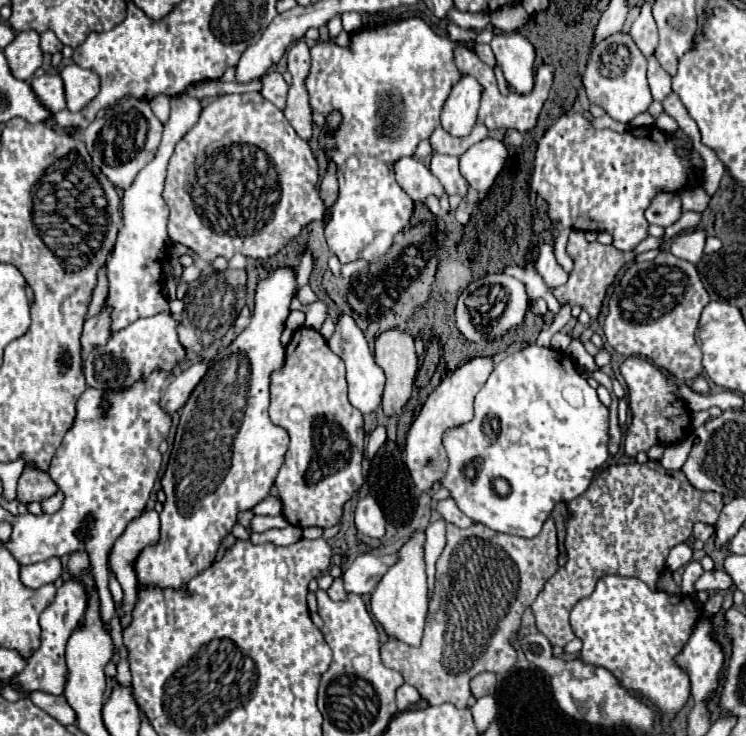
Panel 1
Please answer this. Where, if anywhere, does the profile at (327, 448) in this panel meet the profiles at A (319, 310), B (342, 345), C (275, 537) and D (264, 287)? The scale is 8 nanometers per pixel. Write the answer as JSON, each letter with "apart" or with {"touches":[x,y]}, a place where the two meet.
{"A":{"touches":[311,327]},"B":{"touches":[345,378]},"C":{"touches":[295,525]},"D":{"touches":[271,419]}}

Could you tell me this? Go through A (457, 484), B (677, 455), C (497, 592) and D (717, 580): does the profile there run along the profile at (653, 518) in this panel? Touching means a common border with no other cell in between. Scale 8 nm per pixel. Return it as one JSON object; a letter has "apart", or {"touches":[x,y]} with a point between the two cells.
{"A":{"touches":[587,486]},"B":{"touches":[668,469]},"C":{"touches":[543,586]},"D":"apart"}

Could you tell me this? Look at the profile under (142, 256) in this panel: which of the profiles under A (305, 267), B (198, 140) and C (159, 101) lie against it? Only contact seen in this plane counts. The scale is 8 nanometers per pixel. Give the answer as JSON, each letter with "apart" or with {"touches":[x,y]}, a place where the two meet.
{"A":"apart","B":{"touches":[166,172]},"C":{"touches":[169,110]}}

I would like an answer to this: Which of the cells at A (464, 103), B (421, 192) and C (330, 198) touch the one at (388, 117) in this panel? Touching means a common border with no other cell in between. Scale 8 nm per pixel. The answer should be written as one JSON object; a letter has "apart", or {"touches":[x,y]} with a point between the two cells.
{"A":{"touches":[445,101]},"B":{"touches":[397,181]},"C":{"touches":[338,185]}}

